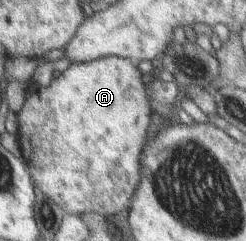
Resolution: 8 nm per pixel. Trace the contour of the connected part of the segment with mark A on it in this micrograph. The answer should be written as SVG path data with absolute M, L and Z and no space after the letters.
M114 55L89 63L71 64L62 74L55 73L49 86L39 85L32 92L28 92L30 96L28 96L24 108L16 114L17 136L23 159L32 169L35 187L42 189L42 192L45 192L54 202L61 204L72 215L82 216L84 213L100 213L111 220L114 214L122 214L125 209L128 210L132 204L134 193L141 186L141 158L148 142L148 130L150 130L150 124L152 124L152 114L154 114L148 90L146 82L144 82L144 74L140 72L137 63L132 59Z

